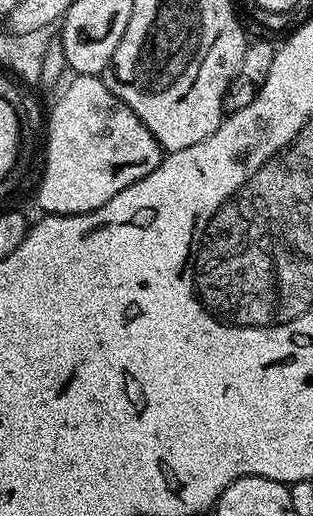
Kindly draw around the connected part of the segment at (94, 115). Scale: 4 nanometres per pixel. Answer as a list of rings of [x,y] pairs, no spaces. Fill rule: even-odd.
[[[74,74],[71,79],[71,82],[66,86],[66,91],[55,100],[54,107],[48,110],[48,125],[44,130],[44,142],[46,138],[46,171],[43,172],[42,183],[38,186],[38,206],[46,214],[86,214],[89,210],[100,208],[104,204],[108,204],[108,200],[112,200],[112,196],[116,196],[116,192],[124,192],[124,188],[136,184],[136,180],[151,174],[161,164],[164,157],[163,148],[156,140],[156,136],[152,136],[152,132],[148,132],[148,128],[140,120],[140,116],[136,116],[136,112],[132,112],[132,108],[128,108],[128,104],[121,102],[110,91],[110,87],[105,81],[101,82],[103,79],[99,75]]]

